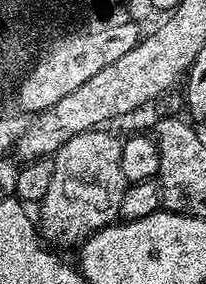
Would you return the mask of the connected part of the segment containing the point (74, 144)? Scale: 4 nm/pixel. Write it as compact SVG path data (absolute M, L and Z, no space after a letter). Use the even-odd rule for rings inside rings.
M108 130L83 132L70 138L70 142L66 142L66 146L59 148L51 159L53 177L50 181L50 188L38 204L38 209L40 209L38 231L45 241L61 240L64 244L76 246L93 236L99 228L107 228L109 224L117 223L126 187L120 165L122 162L121 137L111 136Z

